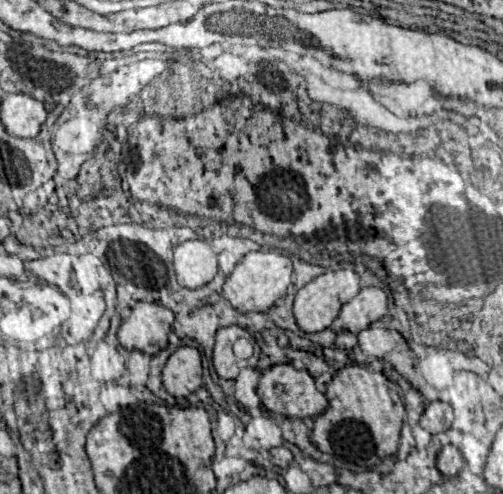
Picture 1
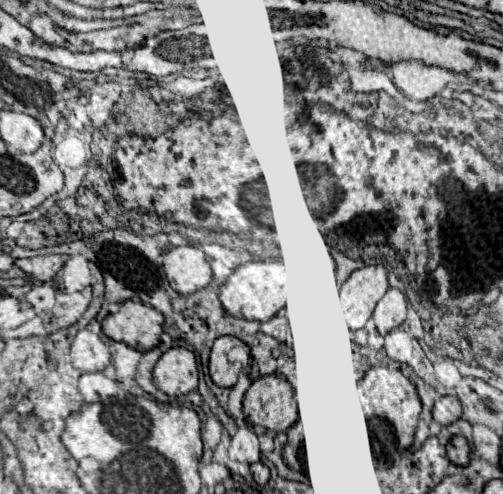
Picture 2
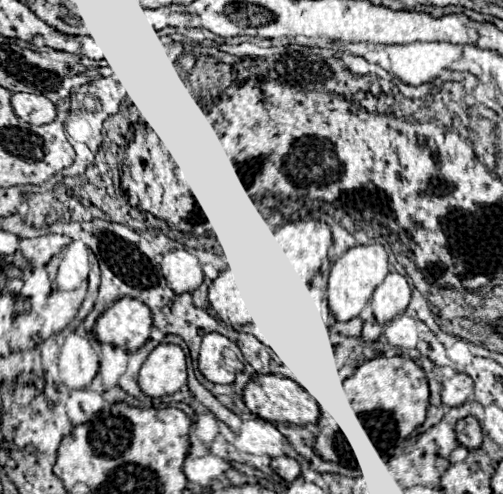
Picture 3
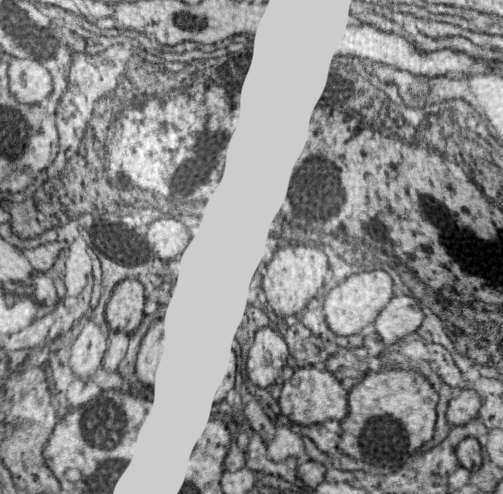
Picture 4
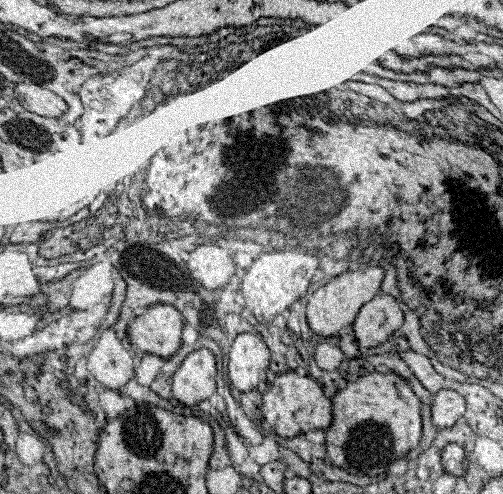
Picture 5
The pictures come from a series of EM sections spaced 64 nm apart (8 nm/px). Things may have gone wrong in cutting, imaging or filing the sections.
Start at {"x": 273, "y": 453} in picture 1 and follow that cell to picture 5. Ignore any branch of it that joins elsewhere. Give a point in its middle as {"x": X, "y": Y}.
{"x": 299, "y": 489}

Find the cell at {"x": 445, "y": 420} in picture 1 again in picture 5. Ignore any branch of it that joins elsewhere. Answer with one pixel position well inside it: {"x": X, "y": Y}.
{"x": 449, "y": 407}

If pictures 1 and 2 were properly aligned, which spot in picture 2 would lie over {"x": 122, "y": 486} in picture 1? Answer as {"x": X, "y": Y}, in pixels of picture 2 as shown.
{"x": 103, "y": 480}

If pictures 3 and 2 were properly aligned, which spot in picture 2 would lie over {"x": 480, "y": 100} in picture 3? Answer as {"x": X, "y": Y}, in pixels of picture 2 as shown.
{"x": 485, "y": 111}

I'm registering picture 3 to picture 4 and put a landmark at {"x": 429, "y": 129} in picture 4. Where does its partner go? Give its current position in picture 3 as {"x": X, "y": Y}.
{"x": 431, "y": 101}

